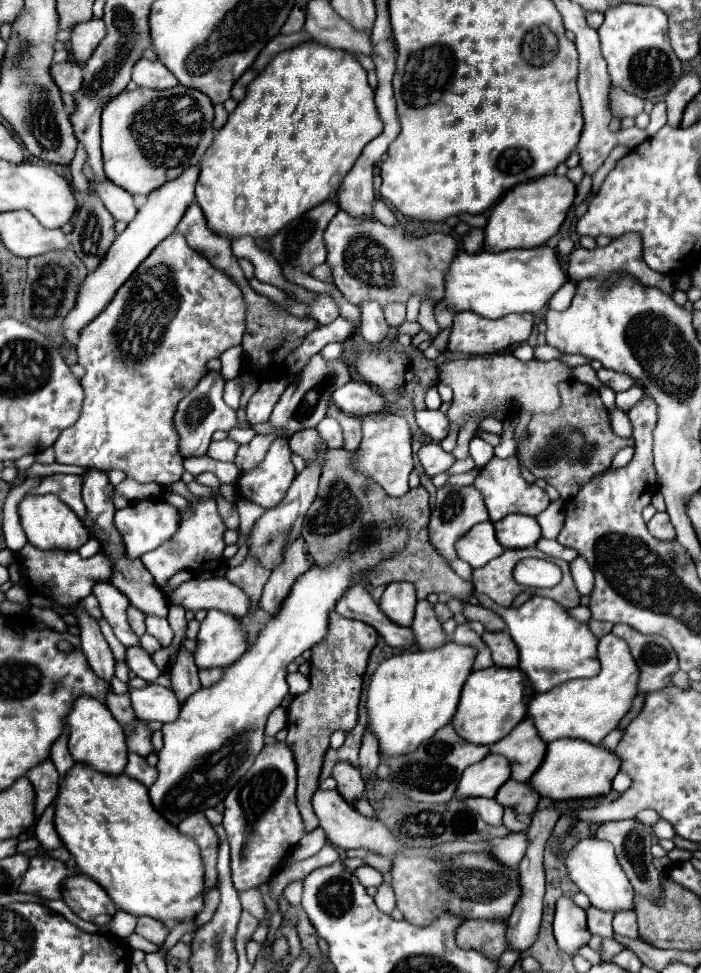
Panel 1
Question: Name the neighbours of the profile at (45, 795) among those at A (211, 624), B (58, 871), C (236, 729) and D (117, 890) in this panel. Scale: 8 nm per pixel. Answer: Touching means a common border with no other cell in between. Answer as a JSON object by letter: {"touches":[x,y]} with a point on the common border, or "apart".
{"A":"apart","B":"apart","C":"apart","D":{"touches":[57,790]}}

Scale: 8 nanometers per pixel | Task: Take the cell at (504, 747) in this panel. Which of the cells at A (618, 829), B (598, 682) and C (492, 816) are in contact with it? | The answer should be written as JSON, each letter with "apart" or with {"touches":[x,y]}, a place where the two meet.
{"A":"apart","B":{"touches":[537,729]},"C":"apart"}

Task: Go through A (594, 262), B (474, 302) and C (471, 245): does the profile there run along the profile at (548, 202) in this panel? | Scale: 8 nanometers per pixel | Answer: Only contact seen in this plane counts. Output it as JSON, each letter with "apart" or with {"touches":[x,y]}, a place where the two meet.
{"A":"apart","B":{"touches":[513,249]},"C":{"touches":[483,239]}}

